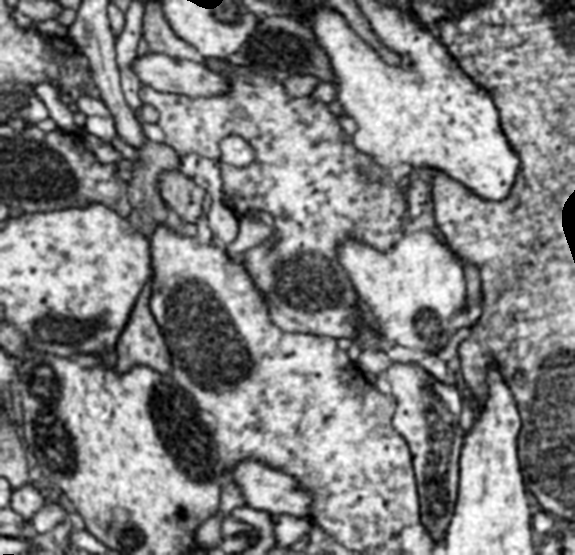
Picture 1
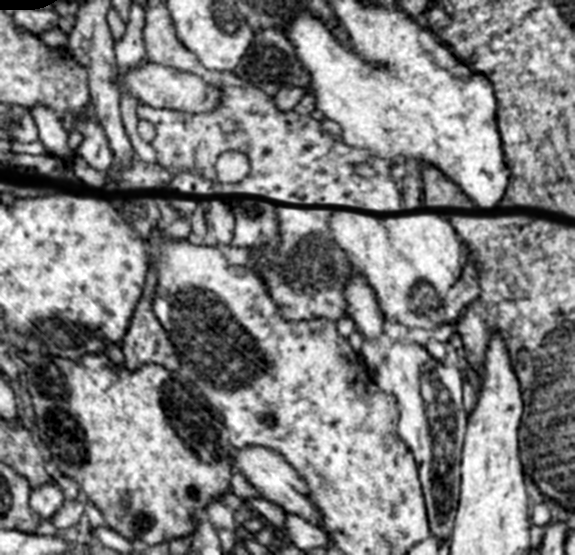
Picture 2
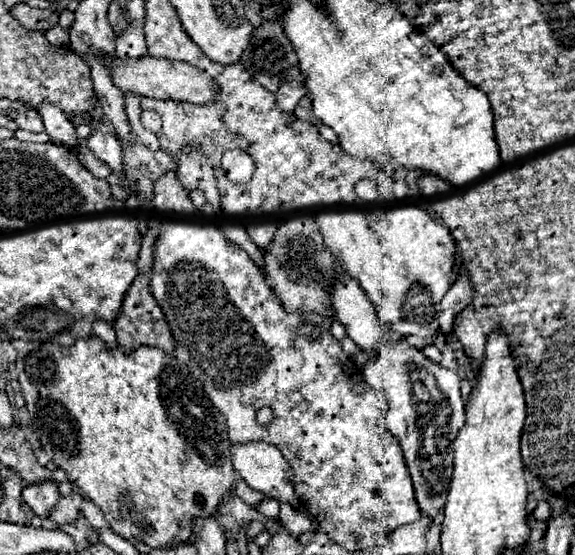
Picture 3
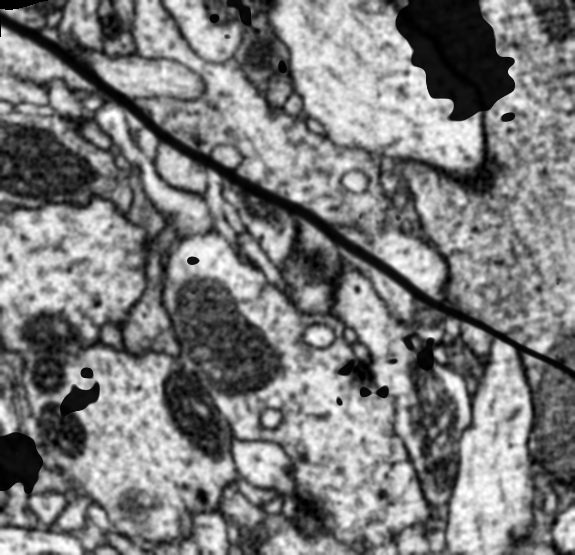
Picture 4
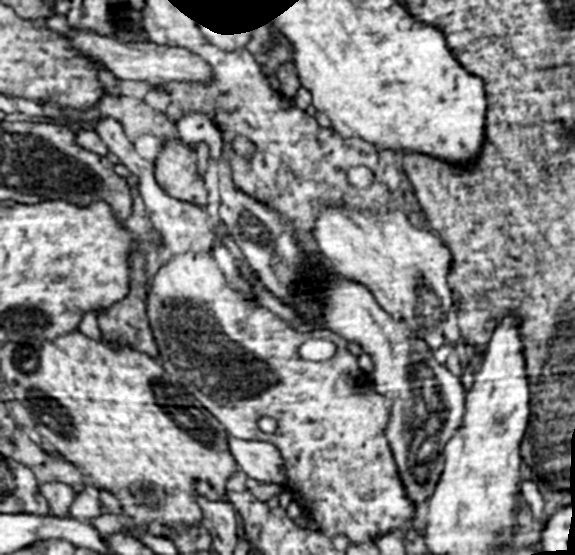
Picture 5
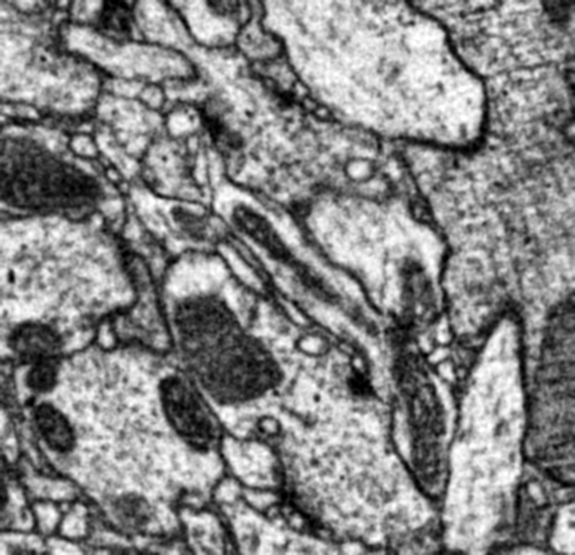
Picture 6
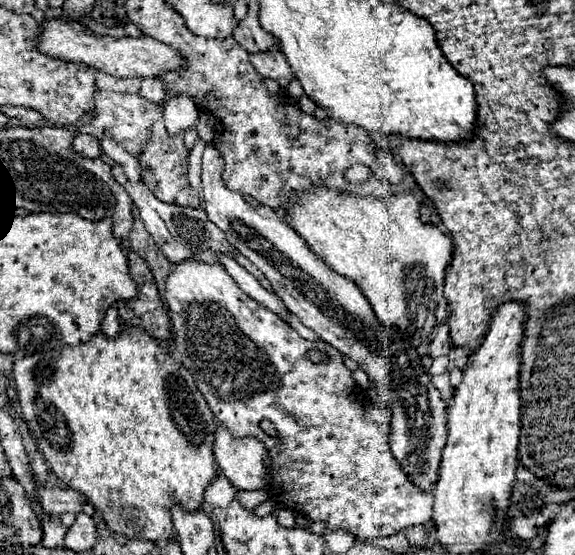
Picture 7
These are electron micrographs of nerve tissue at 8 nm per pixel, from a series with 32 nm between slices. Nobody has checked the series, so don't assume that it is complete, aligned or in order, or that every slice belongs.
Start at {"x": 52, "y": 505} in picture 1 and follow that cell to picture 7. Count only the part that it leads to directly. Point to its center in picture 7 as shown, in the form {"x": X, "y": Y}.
{"x": 82, "y": 534}

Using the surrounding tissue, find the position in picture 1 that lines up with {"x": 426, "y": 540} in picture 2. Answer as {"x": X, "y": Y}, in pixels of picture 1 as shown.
{"x": 418, "y": 524}

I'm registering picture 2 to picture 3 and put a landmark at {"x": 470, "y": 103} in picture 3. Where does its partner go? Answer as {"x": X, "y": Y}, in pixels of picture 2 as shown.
{"x": 473, "y": 90}

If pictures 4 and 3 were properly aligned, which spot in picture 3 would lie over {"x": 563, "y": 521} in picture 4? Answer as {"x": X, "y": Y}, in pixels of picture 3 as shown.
{"x": 555, "y": 525}

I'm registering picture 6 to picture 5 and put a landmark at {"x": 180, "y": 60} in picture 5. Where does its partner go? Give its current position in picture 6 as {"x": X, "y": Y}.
{"x": 171, "y": 61}

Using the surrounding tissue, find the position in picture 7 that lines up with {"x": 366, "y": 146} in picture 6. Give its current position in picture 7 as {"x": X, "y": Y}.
{"x": 364, "y": 149}

